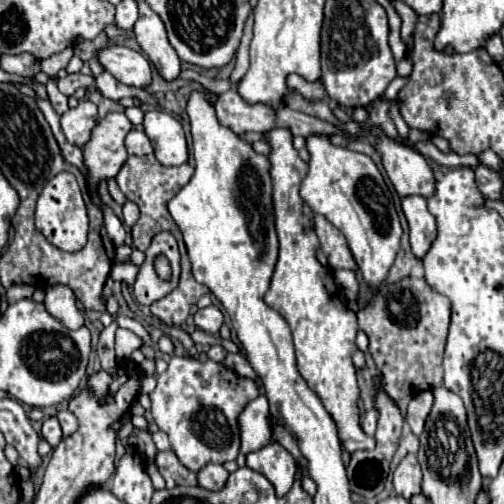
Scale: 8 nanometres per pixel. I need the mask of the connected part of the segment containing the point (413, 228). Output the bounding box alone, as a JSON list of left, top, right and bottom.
[401,196,437,260]

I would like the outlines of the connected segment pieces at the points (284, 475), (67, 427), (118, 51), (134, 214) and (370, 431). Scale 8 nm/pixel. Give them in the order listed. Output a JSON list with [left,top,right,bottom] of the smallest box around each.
[[247,440,297,496],[57,410,77,436],[95,44,151,88],[123,202,139,226],[361,408,379,436]]

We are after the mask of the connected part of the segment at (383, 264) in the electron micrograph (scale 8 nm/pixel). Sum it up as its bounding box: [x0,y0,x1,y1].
[301,134,403,288]

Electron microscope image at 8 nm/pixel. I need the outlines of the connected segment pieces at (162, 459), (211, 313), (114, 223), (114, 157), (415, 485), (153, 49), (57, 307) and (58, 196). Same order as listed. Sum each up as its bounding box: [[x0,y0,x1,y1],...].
[[155,452,197,488],[195,306,223,334],[101,206,125,246],[83,112,133,206],[393,454,421,498],[133,2,181,82],[45,284,83,330],[35,172,89,252]]

